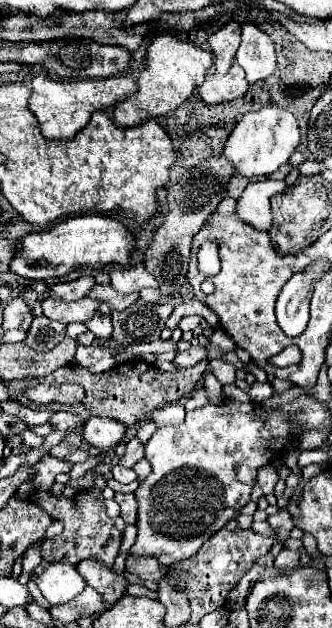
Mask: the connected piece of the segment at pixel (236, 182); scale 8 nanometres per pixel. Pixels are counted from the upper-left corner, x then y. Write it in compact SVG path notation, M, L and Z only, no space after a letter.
M236 174L236 176L230 180L228 188L226 188L226 196L234 196L234 198L238 198L250 182L264 181L267 178L267 176L244 178L244 176L238 176L238 174Z

